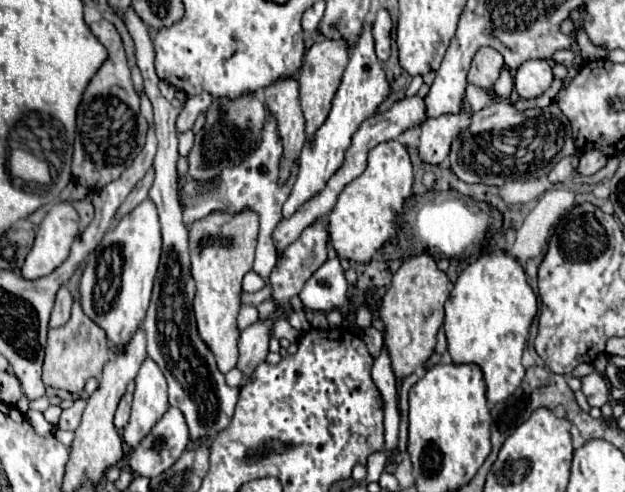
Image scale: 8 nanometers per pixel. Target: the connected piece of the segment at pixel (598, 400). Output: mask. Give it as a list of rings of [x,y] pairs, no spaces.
[[[592,371],[586,377],[582,377],[580,381],[582,381],[582,393],[586,395],[586,399],[588,399],[588,403],[592,407],[602,407],[602,405],[608,403],[606,383],[604,383],[604,379],[596,371]]]

